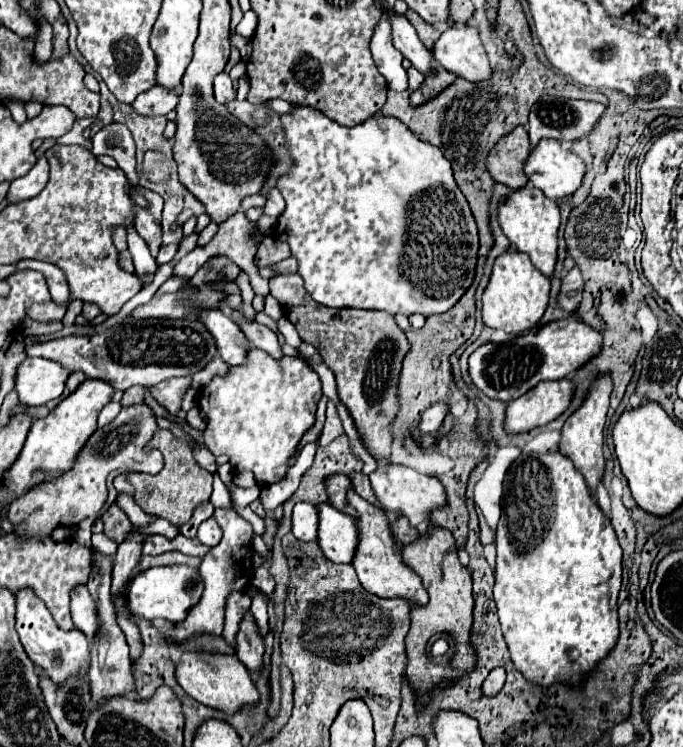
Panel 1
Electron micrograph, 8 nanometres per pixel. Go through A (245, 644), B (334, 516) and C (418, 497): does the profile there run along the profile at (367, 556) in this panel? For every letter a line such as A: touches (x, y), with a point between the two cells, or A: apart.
A: apart
B: touches (358, 541)
C: touches (384, 510)

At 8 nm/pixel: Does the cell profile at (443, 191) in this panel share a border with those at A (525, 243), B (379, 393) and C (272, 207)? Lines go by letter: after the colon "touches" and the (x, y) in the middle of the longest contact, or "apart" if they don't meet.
A: apart
B: touches (335, 307)
C: touches (283, 200)

